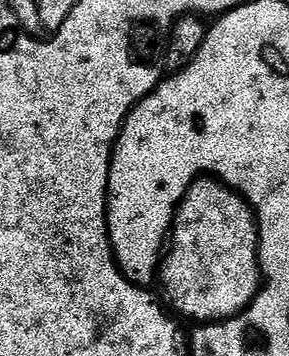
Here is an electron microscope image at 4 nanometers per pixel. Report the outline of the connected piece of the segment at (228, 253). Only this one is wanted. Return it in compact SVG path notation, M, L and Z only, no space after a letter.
M214 177L199 179L187 190L175 212L169 250L161 260L161 283L162 279L171 298L170 306L175 306L185 318L192 319L192 324L224 323L247 310L263 286L263 273L259 269L259 221L238 191L226 187Z

